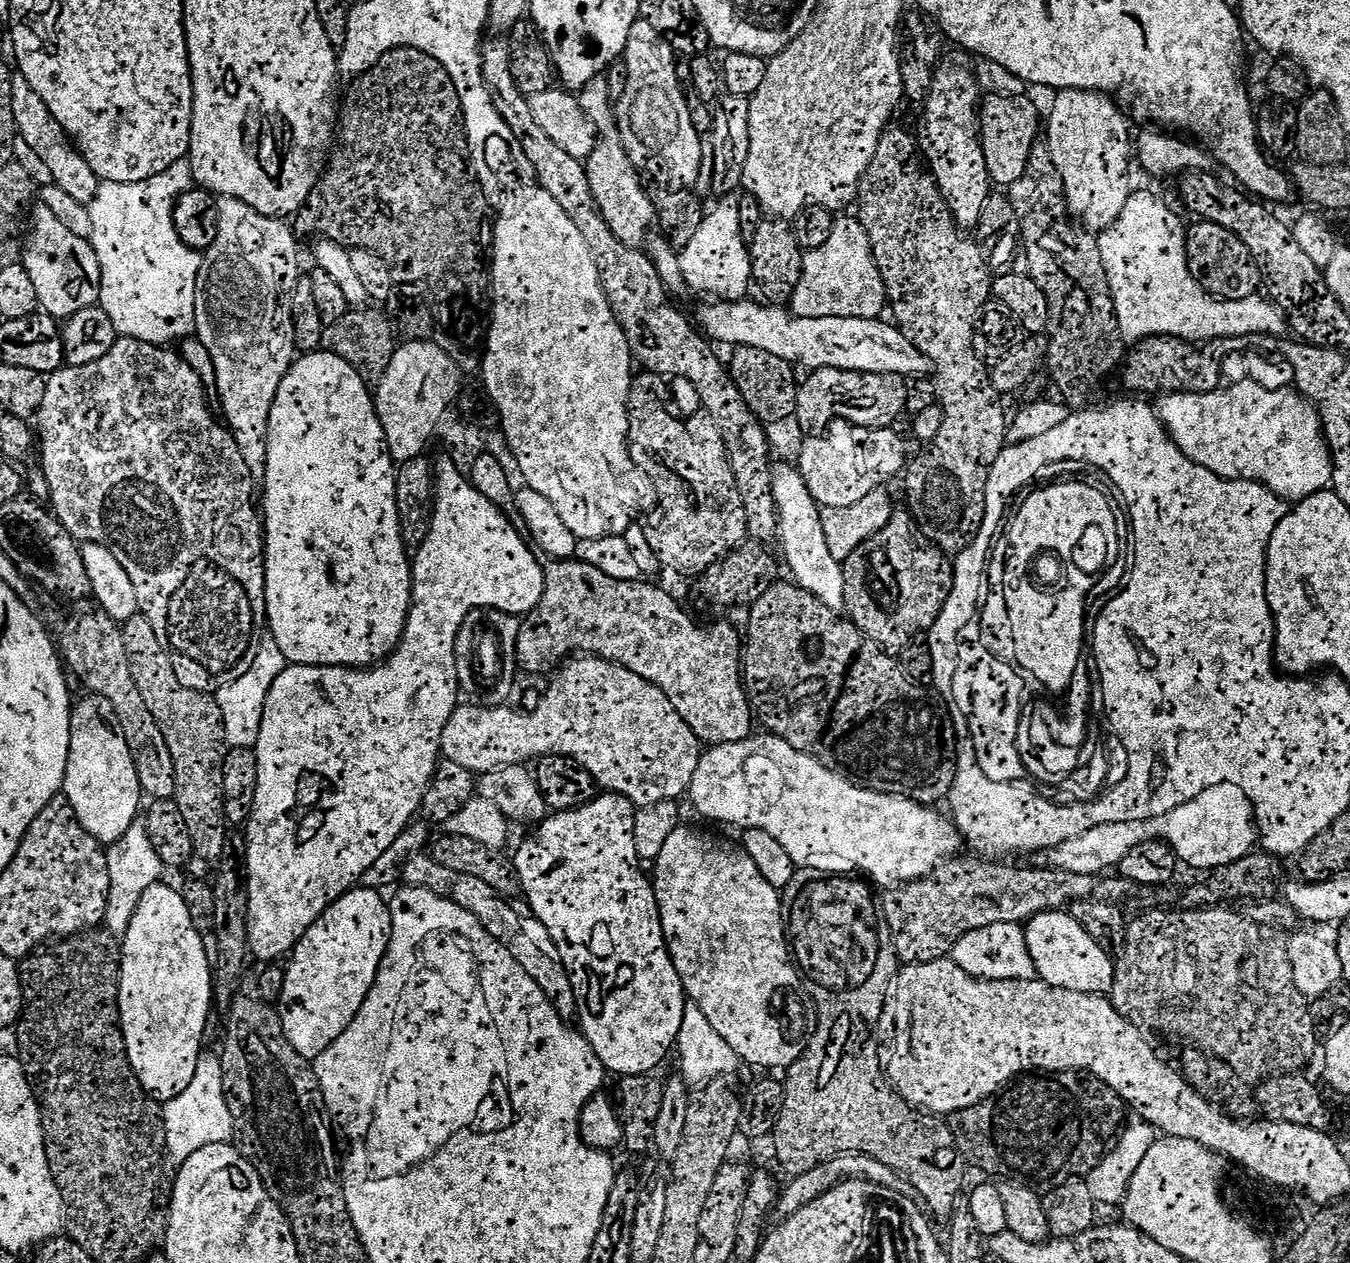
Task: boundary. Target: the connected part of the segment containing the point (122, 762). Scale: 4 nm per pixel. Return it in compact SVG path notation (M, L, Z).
M88 694L85 697L85 700L77 699L72 709L70 744L62 796L74 810L76 821L80 823L82 830L86 830L86 834L100 841L101 845L111 846L124 837L128 827L137 819L136 811L140 808L140 800L142 801L138 770L134 766L130 748L122 738L120 727L116 725L116 715L110 702L95 694Z

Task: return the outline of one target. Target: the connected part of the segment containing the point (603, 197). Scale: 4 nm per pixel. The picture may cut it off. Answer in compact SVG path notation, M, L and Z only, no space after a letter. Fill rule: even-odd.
M610 128L600 132L596 146L587 156L584 164L586 178L590 184L590 190L594 194L594 202L606 220L606 226L623 242L640 246L645 243L650 229L656 220L656 210L653 197L644 193L640 185L641 173L631 164L623 146L620 144L620 134L616 128Z

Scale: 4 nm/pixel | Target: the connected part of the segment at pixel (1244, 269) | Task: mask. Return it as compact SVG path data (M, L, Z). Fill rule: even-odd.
M1208 220L1189 223L1186 228L1184 241L1188 255L1188 269L1197 281L1209 293L1220 298L1240 298L1251 293L1252 279L1257 279L1258 273L1253 265L1252 256L1235 232L1212 224ZM1217 292L1217 293L1216 293Z

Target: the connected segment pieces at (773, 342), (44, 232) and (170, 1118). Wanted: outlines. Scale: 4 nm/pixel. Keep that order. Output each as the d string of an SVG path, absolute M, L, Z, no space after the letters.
M752 298L708 302L700 312L699 327L713 341L721 340L727 346L754 346L756 350L766 350L766 354L778 354L787 364L801 364L806 370L841 368L847 372L885 372L901 378L930 372L925 356L887 319L806 318L784 308L767 308L755 304Z
M39 202L30 208L32 229L24 244L22 263L30 282L34 282L37 305L53 318L67 318L78 310L91 308L100 297L100 267L91 243L76 232L71 232L56 217L52 208Z
M205 1051L196 1061L196 1073L189 1084L163 1105L162 1132L168 1138L168 1148L177 1158L189 1156L194 1150L211 1144L226 1144L233 1139L234 1125L224 1097L224 1067L214 1051Z

